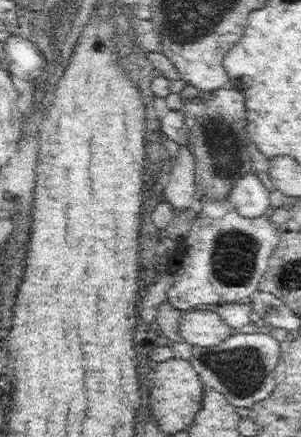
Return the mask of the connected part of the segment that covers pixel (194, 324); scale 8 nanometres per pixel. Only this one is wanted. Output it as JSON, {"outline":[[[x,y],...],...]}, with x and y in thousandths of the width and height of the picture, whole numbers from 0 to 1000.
{"outline":[[[618,709],[595,730],[601,776],[664,794],[731,789],[784,762],[711,709]]]}

